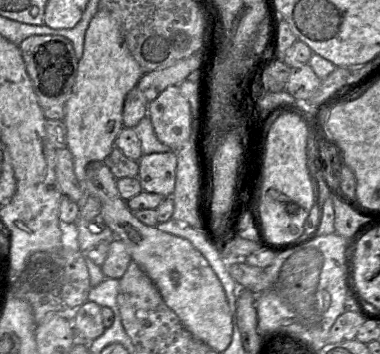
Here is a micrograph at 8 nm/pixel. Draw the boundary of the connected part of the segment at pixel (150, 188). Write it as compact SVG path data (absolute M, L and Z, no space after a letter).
M176 152L142 155L138 163L138 179L142 191L170 197L176 182Z

